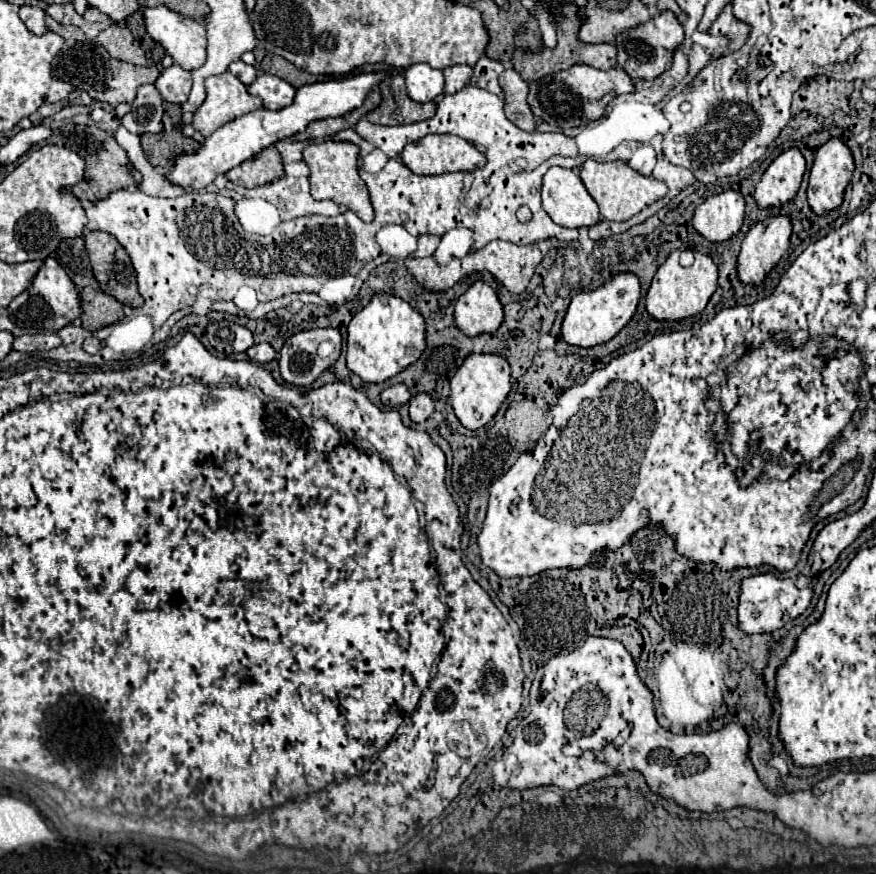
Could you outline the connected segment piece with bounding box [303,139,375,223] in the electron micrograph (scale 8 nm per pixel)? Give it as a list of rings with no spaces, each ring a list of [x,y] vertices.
[[[323,141],[323,143],[313,143],[303,151],[303,161],[311,169],[309,181],[311,181],[311,195],[315,199],[331,199],[337,205],[345,205],[353,213],[357,213],[363,221],[373,221],[373,207],[369,199],[367,185],[359,177],[359,167],[357,167],[357,157],[359,157],[359,147],[353,143],[341,143],[341,141]]]

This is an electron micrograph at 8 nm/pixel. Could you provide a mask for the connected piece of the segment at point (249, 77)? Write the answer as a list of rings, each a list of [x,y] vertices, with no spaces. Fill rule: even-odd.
[[[239,59],[237,63],[231,63],[231,65],[229,65],[229,71],[231,71],[243,85],[251,85],[251,83],[255,81],[255,77],[257,77],[255,67],[245,65],[241,59]]]

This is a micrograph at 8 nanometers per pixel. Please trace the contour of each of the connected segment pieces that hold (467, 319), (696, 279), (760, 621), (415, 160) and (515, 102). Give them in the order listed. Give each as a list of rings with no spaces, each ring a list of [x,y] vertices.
[[[483,281],[473,283],[455,303],[455,325],[469,337],[495,333],[503,321],[497,293]]]
[[[673,251],[667,261],[657,269],[651,287],[645,297],[647,313],[657,321],[679,321],[701,313],[717,289],[717,267],[709,255],[695,251],[695,263],[691,267],[679,265],[681,251]]]
[[[759,573],[743,579],[741,593],[739,593],[739,629],[745,633],[771,633],[781,629],[789,619],[799,617],[813,597],[811,585],[797,585],[795,579],[781,579],[775,581],[771,573]]]
[[[425,135],[423,139],[409,143],[401,153],[403,163],[419,175],[439,175],[451,171],[475,171],[487,163],[487,157],[469,141],[457,135]]]
[[[507,69],[499,77],[499,85],[501,85],[503,95],[505,95],[507,119],[523,131],[535,131],[535,117],[533,117],[529,103],[527,103],[529,83],[525,83],[517,71]]]

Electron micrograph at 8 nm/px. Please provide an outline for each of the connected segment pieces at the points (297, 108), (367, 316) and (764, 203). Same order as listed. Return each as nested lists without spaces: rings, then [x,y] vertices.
[[[405,69],[359,73],[359,75],[349,75],[345,79],[329,79],[329,81],[305,85],[305,87],[297,89],[297,99],[293,101],[293,105],[289,105],[289,107],[285,107],[281,111],[259,109],[259,111],[253,111],[249,115],[243,115],[239,119],[229,121],[227,125],[217,129],[211,137],[207,137],[205,143],[201,145],[201,149],[197,149],[197,153],[177,157],[173,169],[169,171],[167,177],[169,177],[171,183],[177,183],[177,185],[181,185],[185,189],[187,187],[193,187],[193,189],[207,187],[209,183],[215,181],[217,175],[227,173],[229,169],[241,165],[243,161],[259,155],[269,145],[275,145],[281,139],[287,139],[291,135],[299,133],[299,131],[305,131],[305,127],[309,123],[313,123],[317,119],[327,119],[327,117],[341,117],[341,115],[347,115],[349,111],[361,107],[365,97],[367,97],[367,93],[373,87],[379,87],[379,83],[383,79],[387,79],[389,75],[393,75],[393,73],[403,75]]]
[[[375,295],[347,327],[347,369],[365,383],[383,383],[415,363],[425,349],[425,319],[395,295]]]
[[[799,149],[781,153],[763,173],[755,189],[755,201],[761,209],[781,207],[789,203],[801,187],[805,173],[805,159]]]

